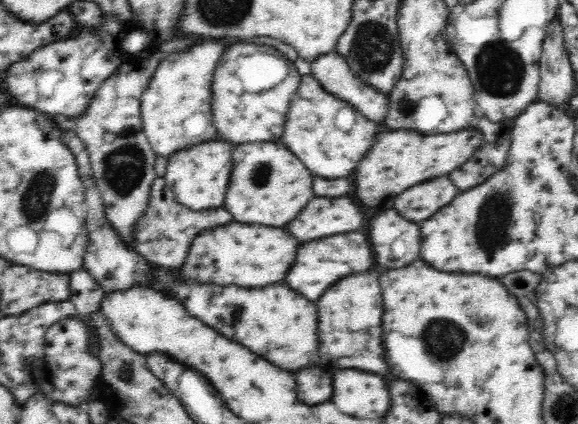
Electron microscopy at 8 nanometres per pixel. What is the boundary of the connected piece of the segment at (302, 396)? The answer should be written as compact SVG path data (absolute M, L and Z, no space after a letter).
M305 368L295 374L297 378L297 398L305 404L327 402L333 396L333 378L321 368Z

